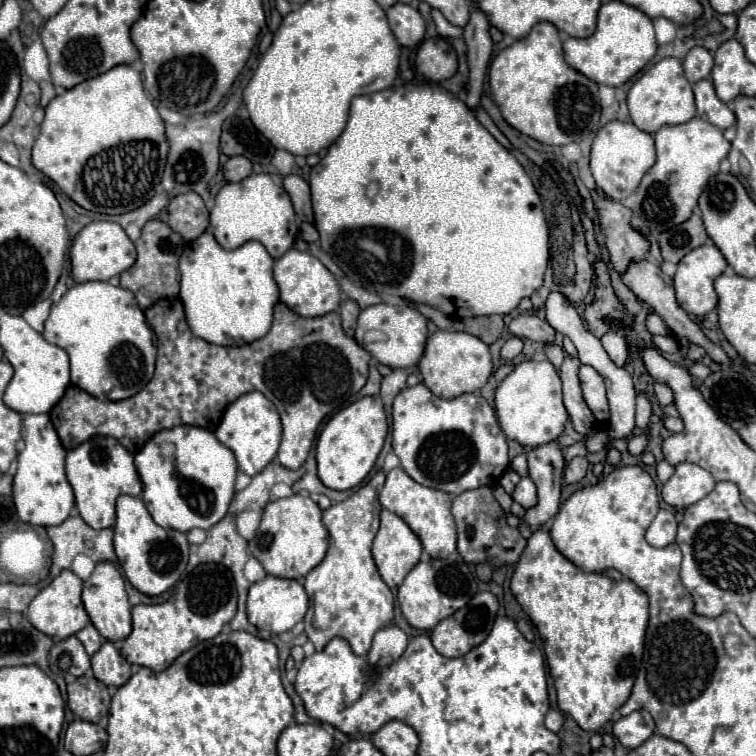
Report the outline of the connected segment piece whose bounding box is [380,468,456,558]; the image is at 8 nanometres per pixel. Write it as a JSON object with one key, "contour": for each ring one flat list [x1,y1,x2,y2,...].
{"contour":[[394,468,386,474,386,482,380,492,380,504,386,510,398,514,410,526,432,558,446,558,448,554,456,552,456,524,450,512,452,498,442,490,422,486,414,482,402,468]]}

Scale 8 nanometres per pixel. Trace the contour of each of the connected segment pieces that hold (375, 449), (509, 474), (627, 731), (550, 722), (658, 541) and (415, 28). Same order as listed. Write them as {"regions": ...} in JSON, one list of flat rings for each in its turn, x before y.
{"regions":[[[364,396,348,408,334,414,322,428,316,444,318,474,324,486,332,490,350,490,358,486,372,470,388,434,388,420,380,396]],[[508,468,508,470,506,470,506,472,500,477,499,484,504,488,506,493,512,495,520,478,521,477,514,470]],[[636,710,614,724,614,736,626,748,636,748,656,732,654,718,644,710]],[[550,710,546,714,546,728,552,732,558,732,562,728,562,714,558,710]],[[660,510,650,528,646,530,646,540,654,548,664,548,676,540,676,520,668,510]],[[396,2,394,6,390,6,386,10,390,28,396,36,396,40,406,46,406,48,416,48,426,32,426,22,420,16,420,12,416,8,412,8,410,4,400,4]]]}

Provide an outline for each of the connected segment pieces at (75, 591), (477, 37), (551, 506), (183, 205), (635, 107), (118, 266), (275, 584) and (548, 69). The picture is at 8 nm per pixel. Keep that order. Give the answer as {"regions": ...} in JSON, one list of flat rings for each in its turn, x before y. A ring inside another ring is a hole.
{"regions":[[[62,570,60,576,56,576,44,590,38,592,38,596,30,602,28,608,28,620,36,630,42,634,48,634,50,638,68,638,82,630,88,624,88,614,84,610,84,604,80,600,82,594,82,580,72,570]],[[472,8,470,20,464,26,464,42,468,46,468,64,470,64,470,84,468,84,468,100,470,108,476,108,482,82,486,74,486,62,492,52,492,38,490,38,490,22,486,14,478,8]],[[554,442,528,452,528,476,538,490,536,504,524,512,524,522,532,532,546,526,546,522,552,520,560,508,562,470,564,458]],[[196,192,180,194,168,204,168,224,184,240,196,240,208,228,208,210]],[[664,58,642,72,628,92,628,110,632,122,648,134,658,132,662,126,676,126,692,120,696,116,694,94,690,82,684,78,682,62,678,58]],[[110,220,93,221,84,226,74,238,70,248,70,262,72,262,72,278,76,282,110,280,112,276,120,276,136,262,136,248,120,224]],[[266,576,264,580,256,582,248,590,248,620,258,630,270,630,272,634,282,634,292,630,308,610,308,594,302,584,296,580]],[[538,22,532,32,498,52,490,66,490,92,504,120,518,132,550,146,578,142,598,108,598,86,572,70,562,56,562,40,550,22]]]}

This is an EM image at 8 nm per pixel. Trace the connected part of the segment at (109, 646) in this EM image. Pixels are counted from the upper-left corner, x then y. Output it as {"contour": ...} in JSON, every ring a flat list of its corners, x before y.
{"contour":[[104,642,102,648,92,656,94,678,106,686,122,686,132,676,132,666,120,656,112,642]]}

